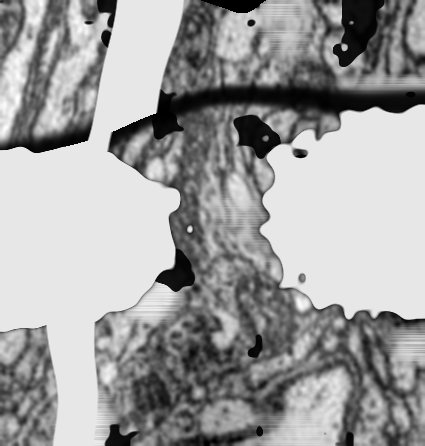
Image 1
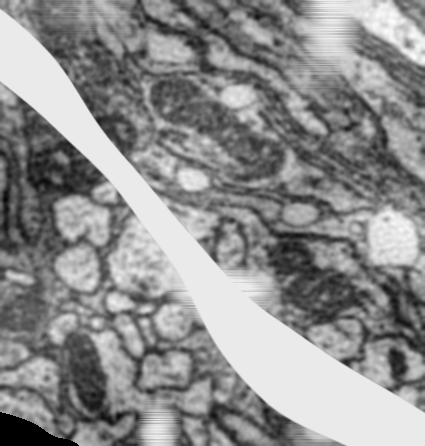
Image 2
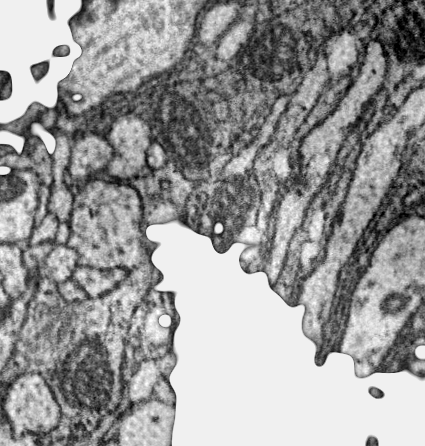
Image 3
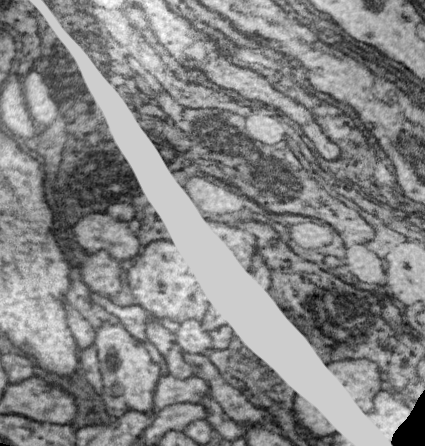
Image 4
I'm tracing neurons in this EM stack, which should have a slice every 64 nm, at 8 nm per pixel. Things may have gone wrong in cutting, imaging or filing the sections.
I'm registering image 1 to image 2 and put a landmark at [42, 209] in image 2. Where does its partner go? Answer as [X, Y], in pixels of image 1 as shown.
[309, 325]

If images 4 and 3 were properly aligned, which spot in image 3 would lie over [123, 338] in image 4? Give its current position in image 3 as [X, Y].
[35, 191]

